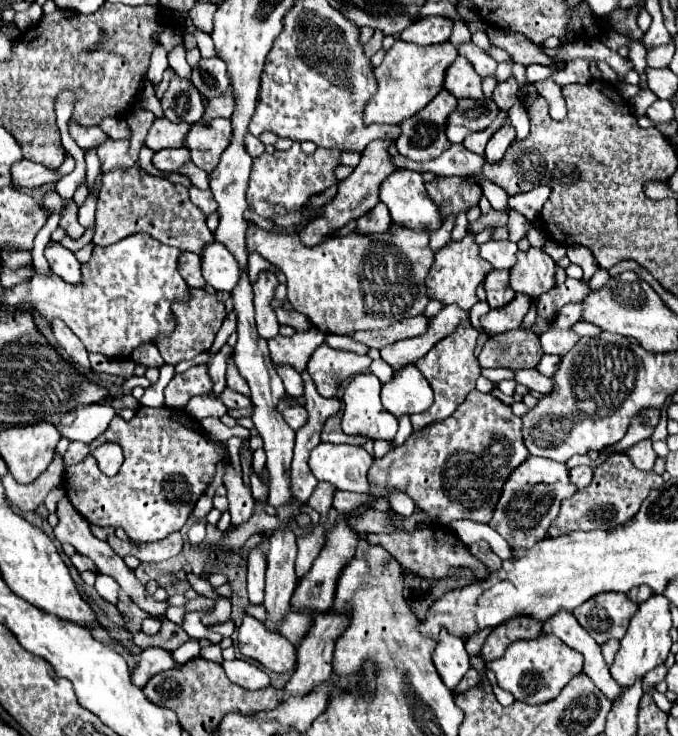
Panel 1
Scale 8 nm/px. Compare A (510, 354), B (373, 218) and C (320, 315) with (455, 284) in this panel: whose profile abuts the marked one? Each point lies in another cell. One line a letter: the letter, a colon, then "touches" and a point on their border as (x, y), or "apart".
A: apart
B: apart
C: touches (426, 277)

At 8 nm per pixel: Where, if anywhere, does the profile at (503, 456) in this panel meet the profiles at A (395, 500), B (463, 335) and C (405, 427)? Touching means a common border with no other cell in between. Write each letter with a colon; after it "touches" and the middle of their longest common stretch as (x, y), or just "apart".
A: touches (405, 493)
B: touches (447, 416)
C: touches (405, 440)

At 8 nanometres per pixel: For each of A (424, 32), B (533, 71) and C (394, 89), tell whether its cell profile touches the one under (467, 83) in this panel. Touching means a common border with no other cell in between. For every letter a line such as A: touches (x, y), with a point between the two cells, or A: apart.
A: apart
B: apart
C: touches (446, 70)

